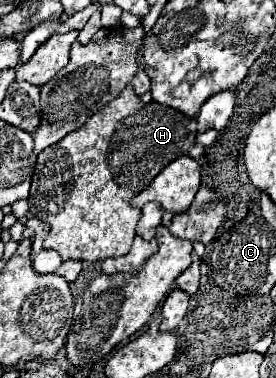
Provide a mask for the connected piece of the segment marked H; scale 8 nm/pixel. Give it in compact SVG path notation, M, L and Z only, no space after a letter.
M127 85L117 99L105 105L99 113L91 115L83 127L63 137L59 145L47 147L43 153L39 153L31 181L31 195L27 201L29 211L51 227L47 239L43 241L43 249L57 251L63 261L105 261L109 257L129 253L137 221L141 219L141 211L131 209L131 199L141 193L163 167L167 167L177 157L187 155L195 143L195 137L195 119L183 117L183 113L155 101L143 103L131 85Z

